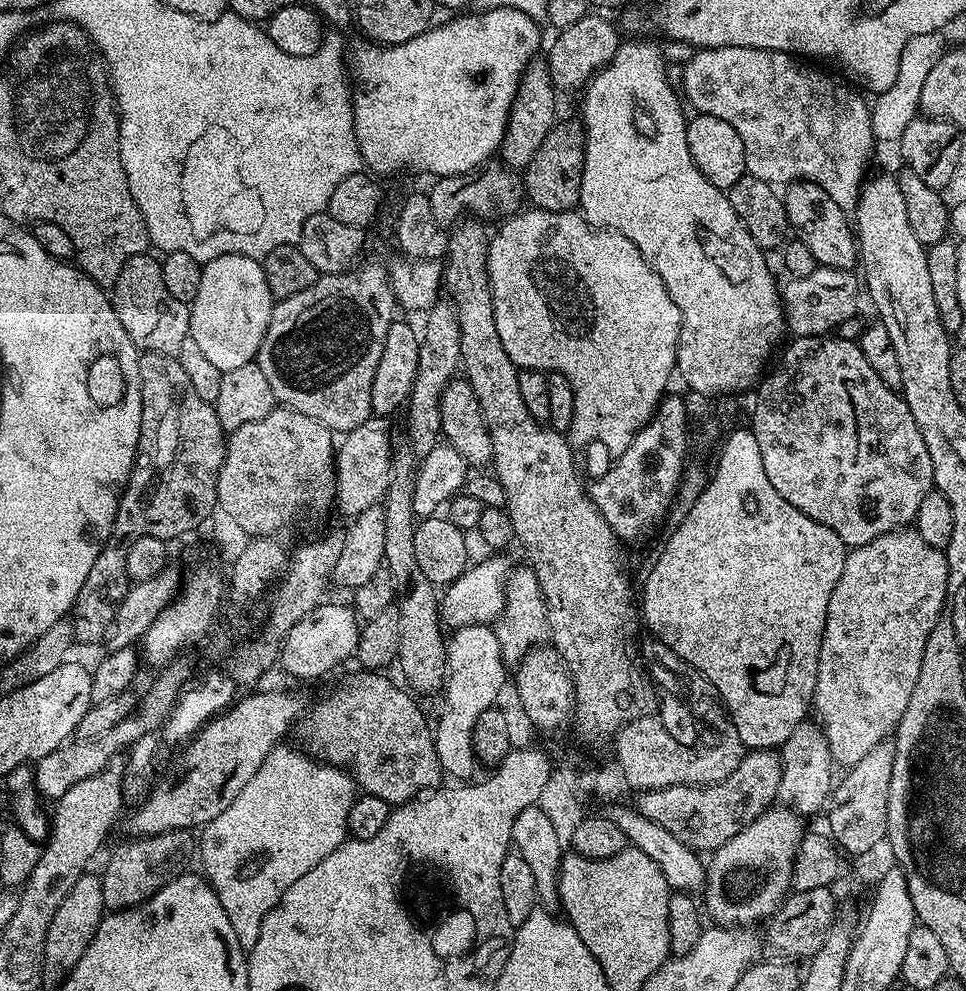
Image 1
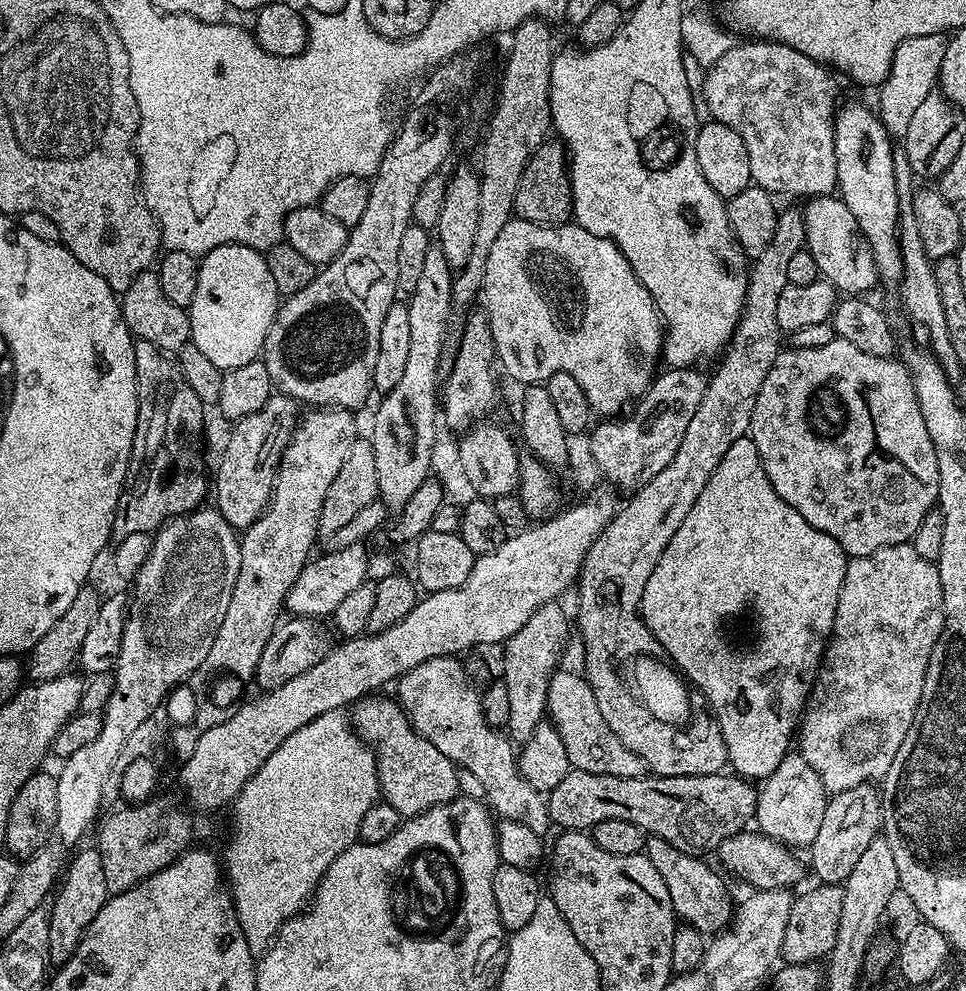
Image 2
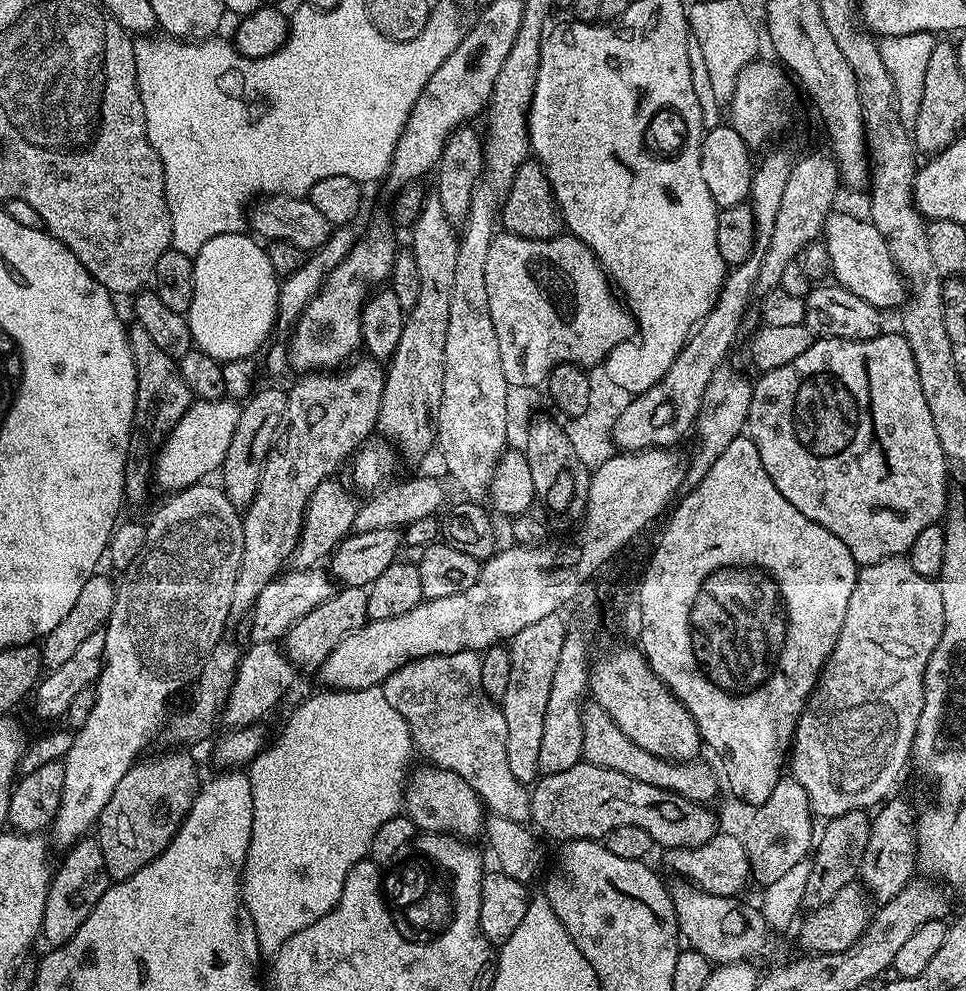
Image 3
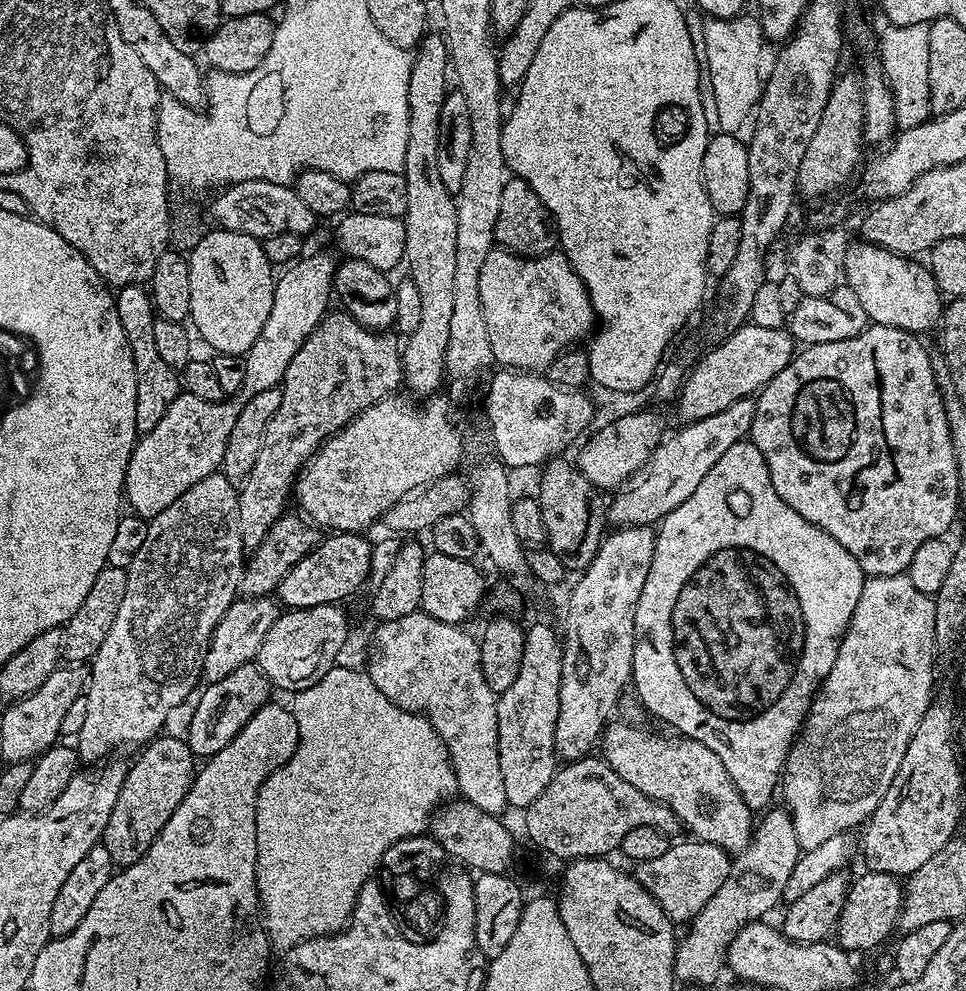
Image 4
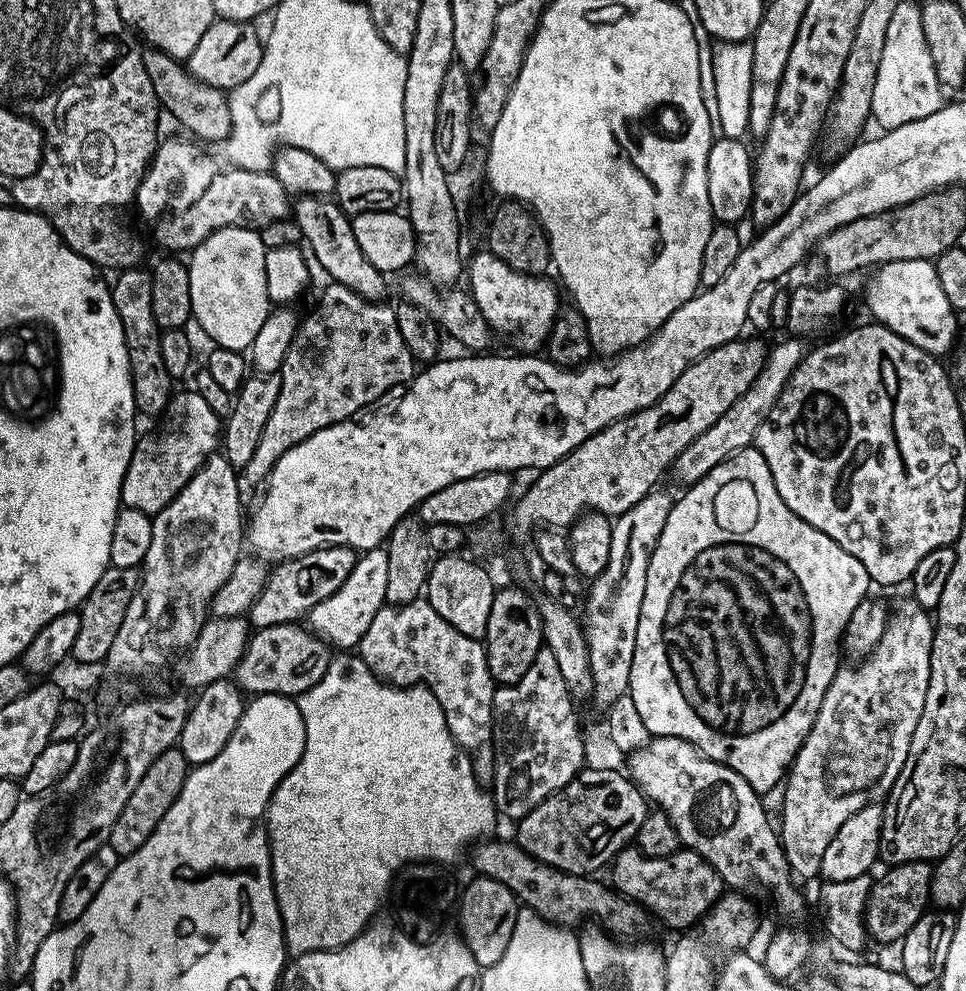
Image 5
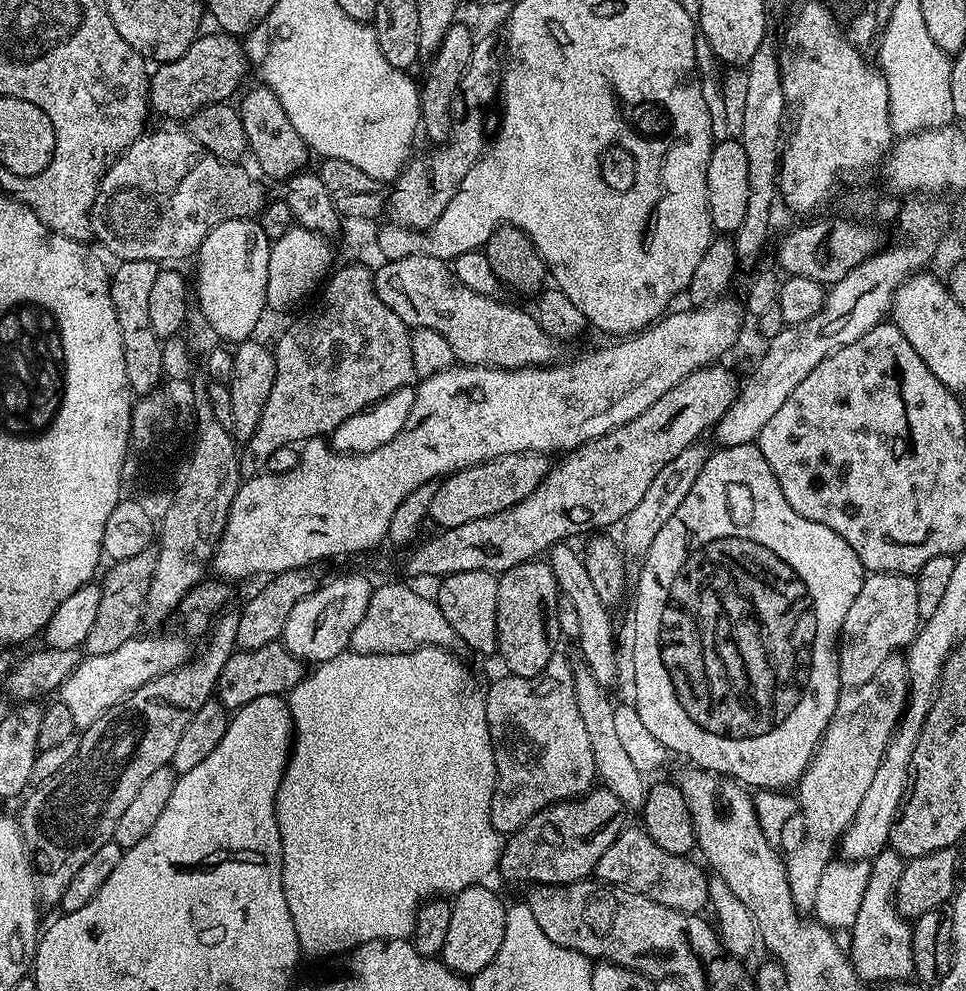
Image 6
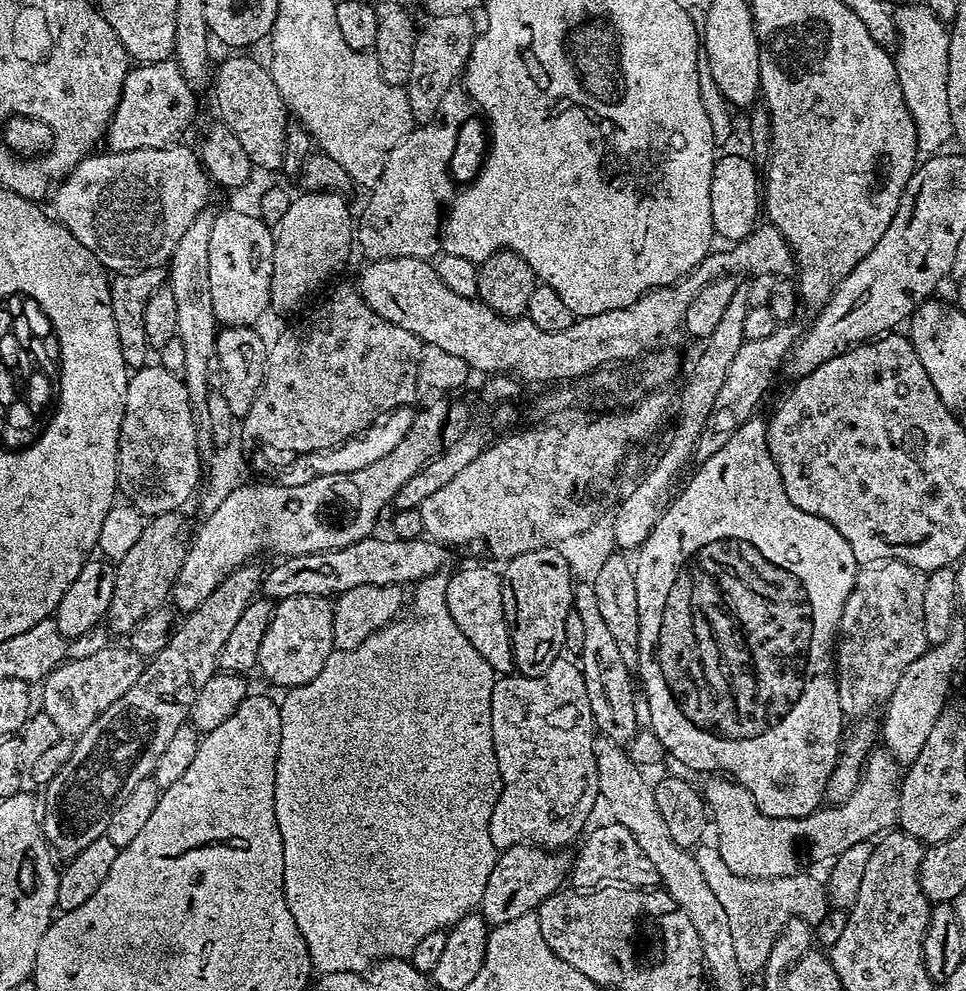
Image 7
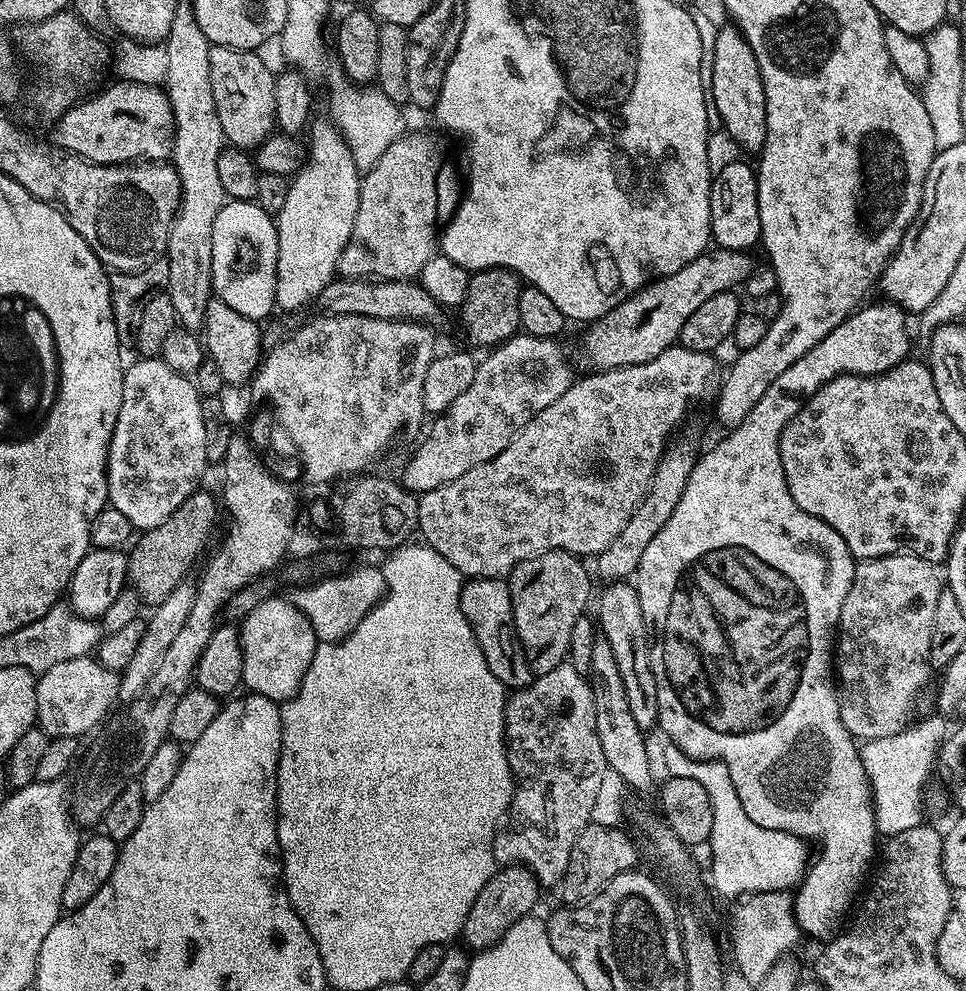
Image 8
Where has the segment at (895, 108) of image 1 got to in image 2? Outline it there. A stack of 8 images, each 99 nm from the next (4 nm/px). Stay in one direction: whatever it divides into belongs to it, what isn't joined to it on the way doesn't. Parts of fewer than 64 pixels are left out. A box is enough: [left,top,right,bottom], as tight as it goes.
[878,32,948,138]

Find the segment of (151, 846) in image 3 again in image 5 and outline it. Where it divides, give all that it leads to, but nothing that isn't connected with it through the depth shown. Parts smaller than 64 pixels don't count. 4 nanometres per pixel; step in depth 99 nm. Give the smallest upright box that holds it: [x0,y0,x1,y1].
[107,747,189,858]

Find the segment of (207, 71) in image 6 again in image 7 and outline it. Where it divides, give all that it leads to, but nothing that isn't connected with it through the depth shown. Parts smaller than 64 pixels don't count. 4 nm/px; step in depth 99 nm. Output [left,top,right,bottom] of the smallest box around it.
[107,59,196,152]

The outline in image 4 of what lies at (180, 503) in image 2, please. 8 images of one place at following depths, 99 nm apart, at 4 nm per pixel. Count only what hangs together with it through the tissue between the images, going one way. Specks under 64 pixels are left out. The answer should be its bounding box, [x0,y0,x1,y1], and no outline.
[115,284,182,433]

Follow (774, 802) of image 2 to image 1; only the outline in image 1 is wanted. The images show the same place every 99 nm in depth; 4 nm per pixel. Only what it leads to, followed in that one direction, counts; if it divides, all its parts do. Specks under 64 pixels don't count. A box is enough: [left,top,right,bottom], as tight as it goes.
[780,722,834,818]

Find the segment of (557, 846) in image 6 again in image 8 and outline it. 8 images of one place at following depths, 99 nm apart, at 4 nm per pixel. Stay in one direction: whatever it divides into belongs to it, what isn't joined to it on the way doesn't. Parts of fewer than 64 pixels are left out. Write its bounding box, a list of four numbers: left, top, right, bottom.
[462,864,542,953]

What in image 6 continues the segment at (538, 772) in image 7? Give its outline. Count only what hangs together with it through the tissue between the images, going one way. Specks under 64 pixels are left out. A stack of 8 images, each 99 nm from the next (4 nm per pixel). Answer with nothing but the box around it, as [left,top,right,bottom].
[484,654,597,834]

